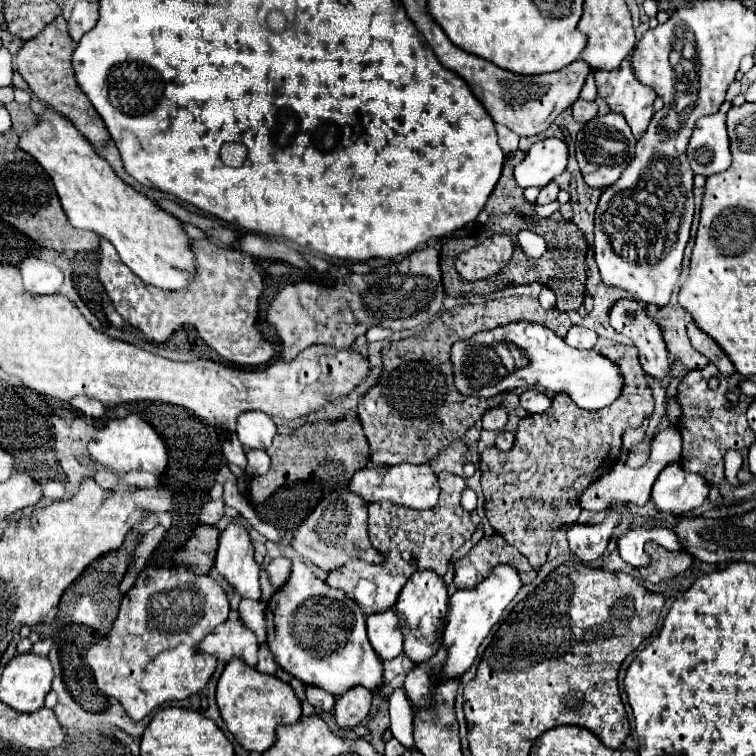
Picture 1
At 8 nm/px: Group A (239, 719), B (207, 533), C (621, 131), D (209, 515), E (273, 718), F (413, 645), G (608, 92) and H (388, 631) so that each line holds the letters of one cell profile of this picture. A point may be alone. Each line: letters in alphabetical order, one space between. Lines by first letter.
A E
B
C
D
F
G
H

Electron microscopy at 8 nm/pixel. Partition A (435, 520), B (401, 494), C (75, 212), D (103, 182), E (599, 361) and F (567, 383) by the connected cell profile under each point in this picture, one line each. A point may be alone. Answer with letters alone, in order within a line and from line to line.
A
B
C D
E F

